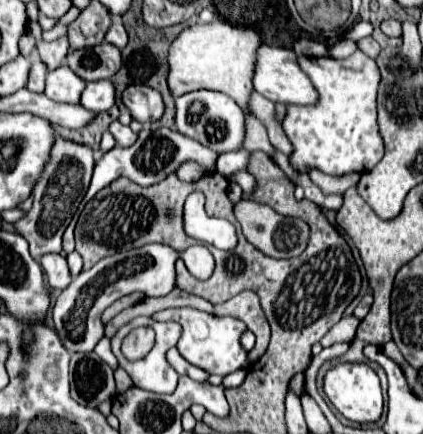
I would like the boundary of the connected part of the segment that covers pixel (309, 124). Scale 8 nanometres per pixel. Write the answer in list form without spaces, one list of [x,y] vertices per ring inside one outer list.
[[[357,50],[347,60],[301,56],[299,66],[303,66],[303,72],[309,74],[313,86],[319,90],[319,102],[315,106],[287,108],[283,130],[295,148],[289,158],[291,166],[299,172],[313,166],[327,174],[369,172],[375,168],[385,152],[377,124],[377,88],[381,82],[377,62]]]

